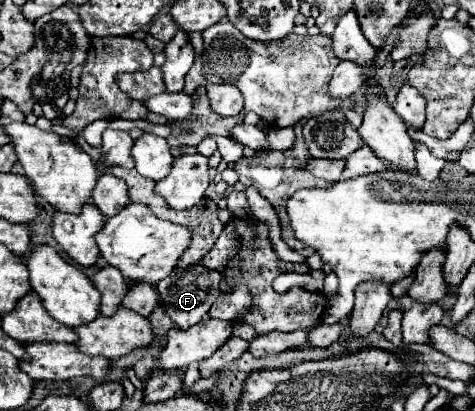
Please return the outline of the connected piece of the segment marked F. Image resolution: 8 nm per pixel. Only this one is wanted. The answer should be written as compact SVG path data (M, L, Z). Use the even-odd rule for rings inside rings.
M190 265L184 269L182 267L174 269L174 273L170 277L166 277L158 283L158 293L162 299L164 311L180 329L186 331L188 327L198 323L210 311L212 303L220 295L220 289L218 289L220 279L222 279L222 275L218 271L210 271L204 265Z

